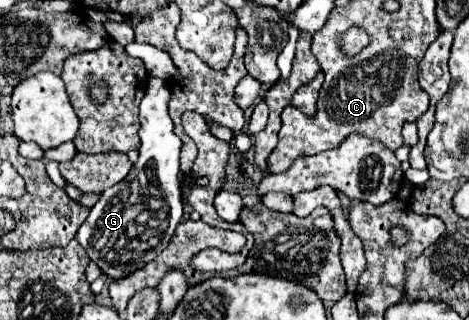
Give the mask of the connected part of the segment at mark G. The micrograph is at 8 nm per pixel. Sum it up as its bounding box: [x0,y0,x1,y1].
[76,78,182,280]

